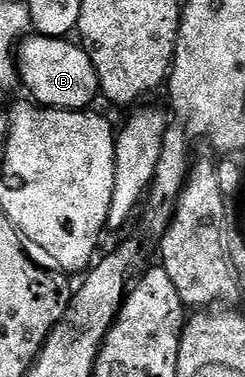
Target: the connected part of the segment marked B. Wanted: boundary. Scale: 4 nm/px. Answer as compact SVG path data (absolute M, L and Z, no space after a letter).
M32 35L25 38L17 48L16 62L19 80L39 106L52 107L62 111L87 110L93 106L101 87L96 77L95 66L84 47L72 44L68 39L44 38Z

